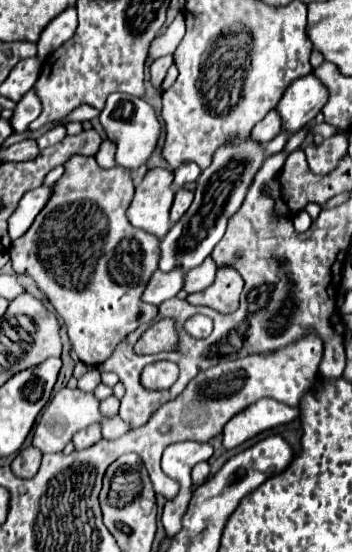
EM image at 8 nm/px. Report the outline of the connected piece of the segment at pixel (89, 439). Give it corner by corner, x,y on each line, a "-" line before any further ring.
94,423
94,425
90,425
90,427
82,429
82,431
78,431
78,433
74,435
72,443
74,443
74,449
80,451
80,449
86,449
86,447
94,445
94,443
100,441
100,439
102,439
102,435
100,435
100,425

